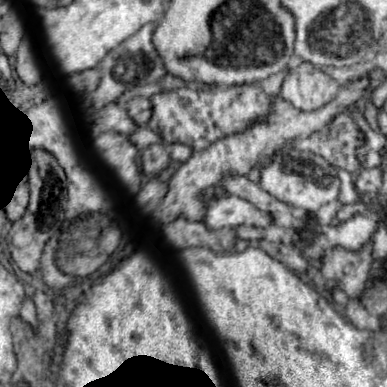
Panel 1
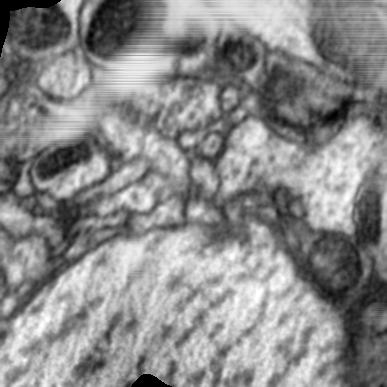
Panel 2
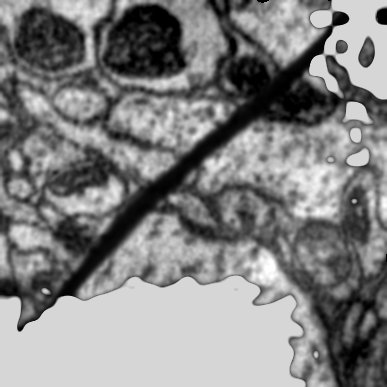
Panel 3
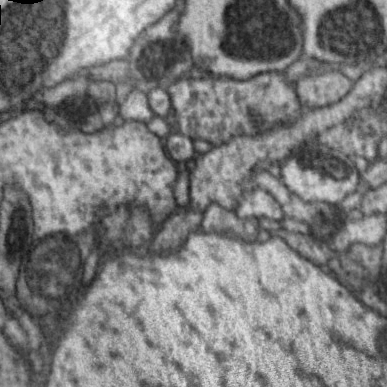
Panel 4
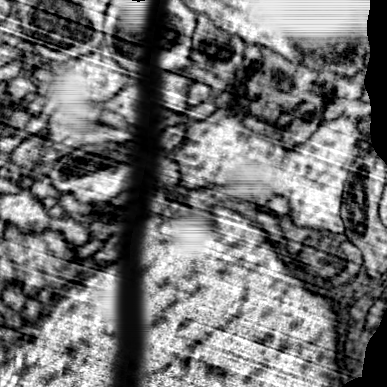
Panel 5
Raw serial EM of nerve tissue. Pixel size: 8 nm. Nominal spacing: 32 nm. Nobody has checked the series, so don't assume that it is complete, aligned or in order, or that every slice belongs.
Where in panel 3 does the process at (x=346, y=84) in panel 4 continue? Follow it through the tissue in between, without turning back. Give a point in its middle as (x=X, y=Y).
(x=86, y=104)

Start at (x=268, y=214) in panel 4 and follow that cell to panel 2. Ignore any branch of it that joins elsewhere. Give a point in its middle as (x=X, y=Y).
(x=140, y=197)

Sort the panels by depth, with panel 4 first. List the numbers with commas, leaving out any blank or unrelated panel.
4, 3, 1, 2, 5

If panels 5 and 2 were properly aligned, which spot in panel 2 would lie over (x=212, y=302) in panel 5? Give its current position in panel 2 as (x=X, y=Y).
(x=239, y=306)

